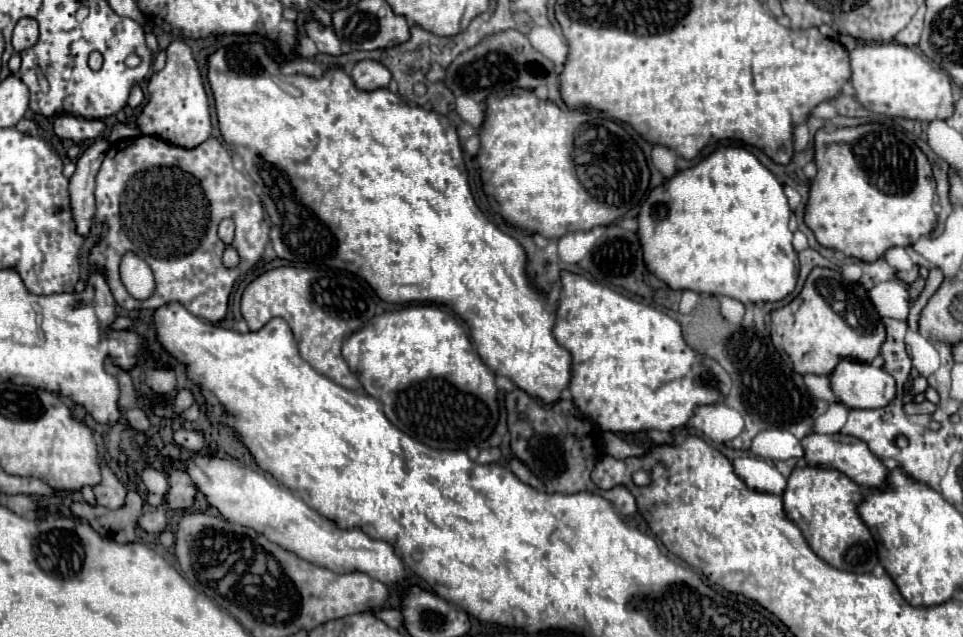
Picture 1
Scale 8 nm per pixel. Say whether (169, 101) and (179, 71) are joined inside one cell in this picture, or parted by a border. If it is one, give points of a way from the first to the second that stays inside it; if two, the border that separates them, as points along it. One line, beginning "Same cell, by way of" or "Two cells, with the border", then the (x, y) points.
Same cell, by way of (179, 86)

